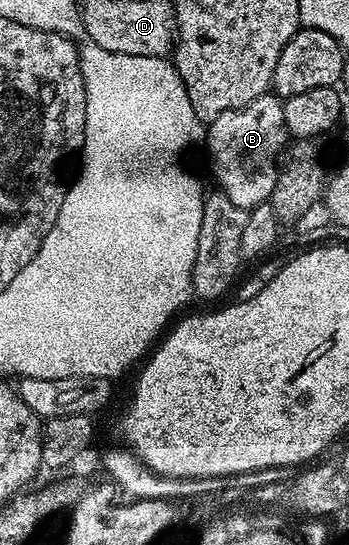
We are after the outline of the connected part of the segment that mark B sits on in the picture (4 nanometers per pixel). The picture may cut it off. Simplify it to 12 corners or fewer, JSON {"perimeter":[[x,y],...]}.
{"perimeter":[[273,93],[209,120],[221,194],[269,203],[288,146]]}

